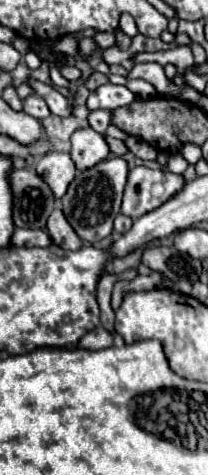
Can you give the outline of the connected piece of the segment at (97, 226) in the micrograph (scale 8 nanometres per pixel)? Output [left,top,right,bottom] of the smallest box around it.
[63,156,129,244]

